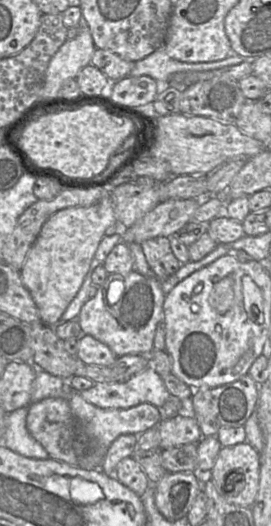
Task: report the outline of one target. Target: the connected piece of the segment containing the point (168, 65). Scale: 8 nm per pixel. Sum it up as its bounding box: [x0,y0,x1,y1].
[129,46,233,85]

